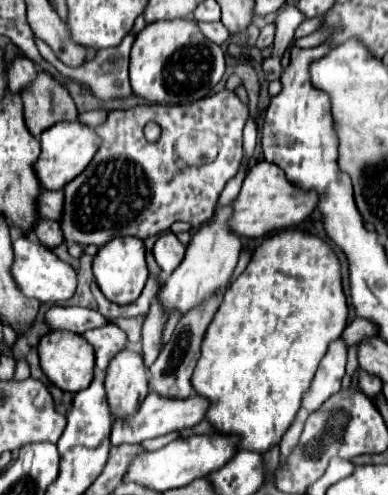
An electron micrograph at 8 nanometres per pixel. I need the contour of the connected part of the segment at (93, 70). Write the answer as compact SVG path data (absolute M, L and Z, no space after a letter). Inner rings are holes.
M130 31L130 33L122 39L120 45L116 45L116 47L112 47L112 49L100 49L98 55L96 55L92 61L86 61L82 67L72 69L72 67L66 67L64 63L60 63L60 61L56 59L56 55L52 53L52 49L50 49L44 41L36 39L36 45L38 45L40 55L42 55L52 67L56 67L56 69L58 69L62 75L66 75L66 77L72 77L72 79L76 79L76 81L86 83L86 85L94 91L94 95L100 97L100 99L128 97L128 95L132 93L132 89L130 89L130 81L128 81L128 55L130 55L130 47L132 47L132 43L134 43L134 31Z

